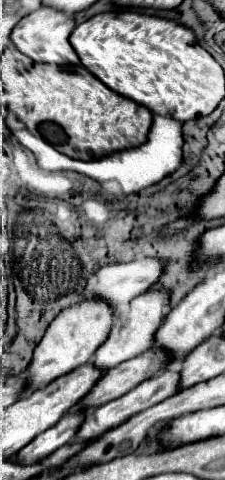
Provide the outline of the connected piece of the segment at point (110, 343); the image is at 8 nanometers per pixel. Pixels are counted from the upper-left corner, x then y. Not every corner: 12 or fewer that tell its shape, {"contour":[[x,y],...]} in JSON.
{"contour":[[166,291],[132,299],[92,365],[108,371],[152,347]]}

